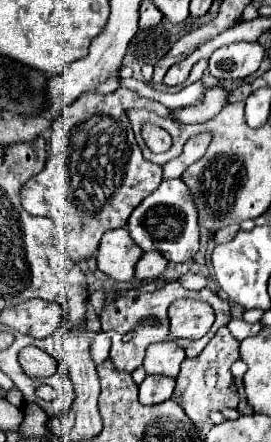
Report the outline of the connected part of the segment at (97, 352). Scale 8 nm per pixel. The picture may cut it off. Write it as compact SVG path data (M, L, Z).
M100 330L98 334L94 334L92 344L90 344L90 354L92 354L94 362L102 364L102 360L106 360L106 356L108 356L108 350L110 350L110 336Z

